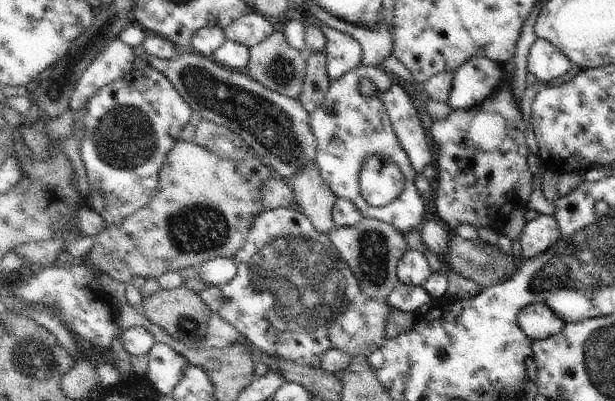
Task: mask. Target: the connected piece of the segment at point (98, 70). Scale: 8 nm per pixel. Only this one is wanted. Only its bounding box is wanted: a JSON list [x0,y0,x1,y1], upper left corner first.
[69,36,134,112]

